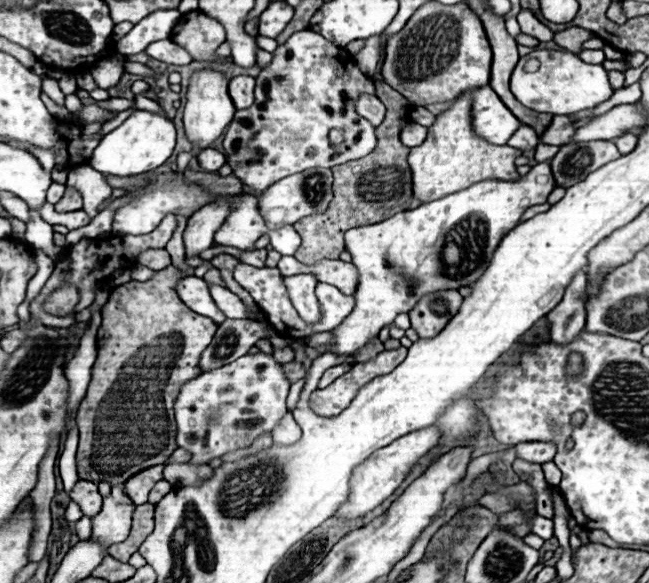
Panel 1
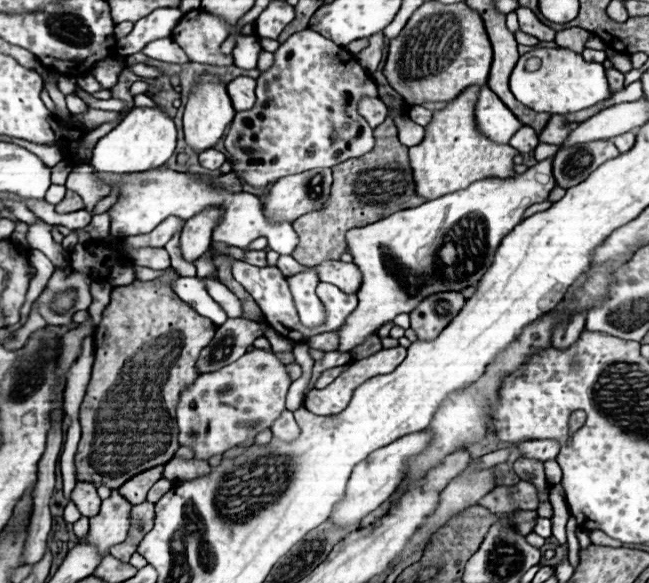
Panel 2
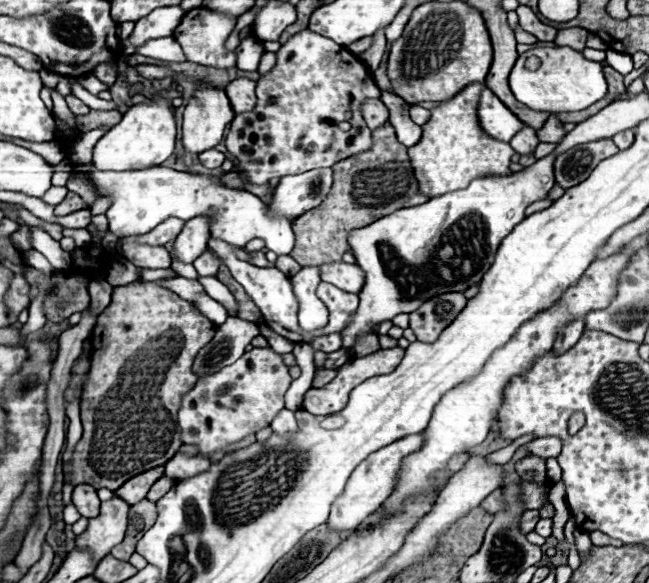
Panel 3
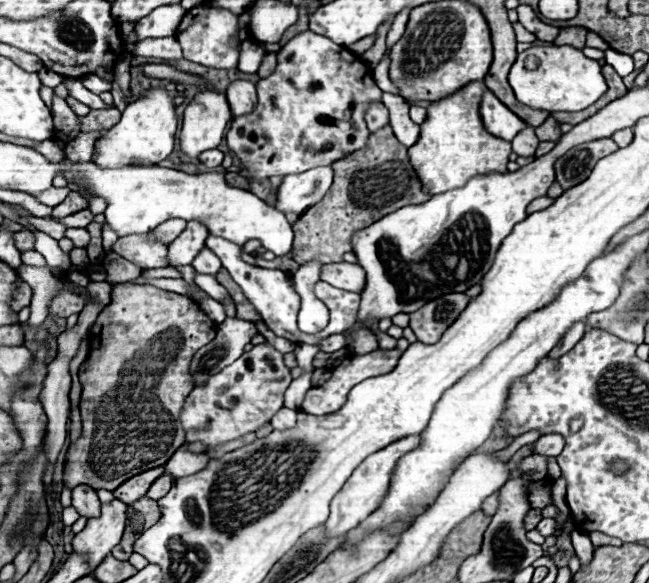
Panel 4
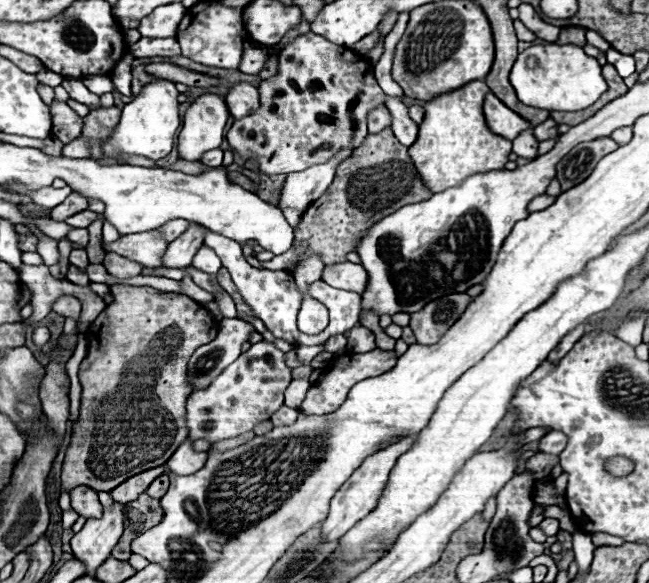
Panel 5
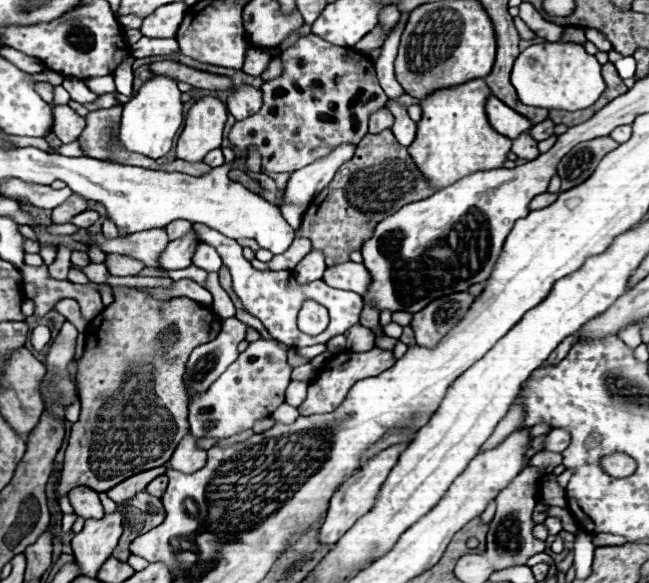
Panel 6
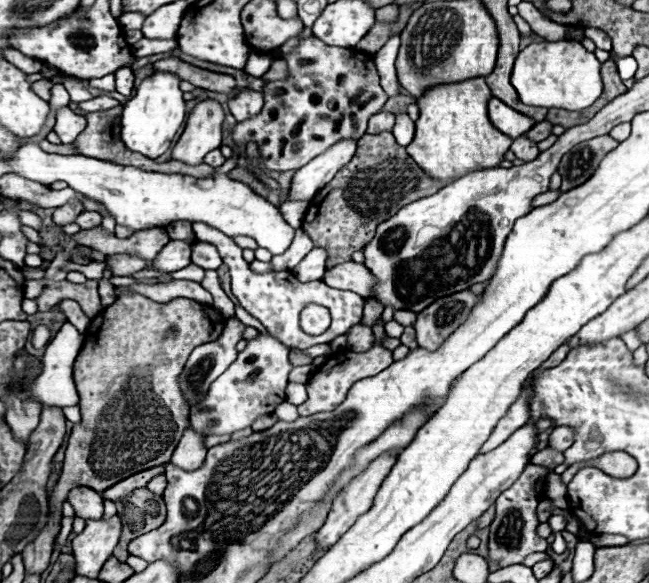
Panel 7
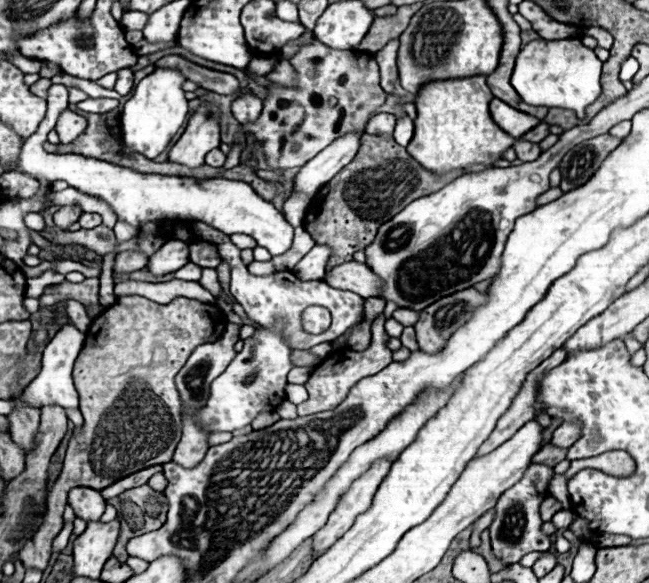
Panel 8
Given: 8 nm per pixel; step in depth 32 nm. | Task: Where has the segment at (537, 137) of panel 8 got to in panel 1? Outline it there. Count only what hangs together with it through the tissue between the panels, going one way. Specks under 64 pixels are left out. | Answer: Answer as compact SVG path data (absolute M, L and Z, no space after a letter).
M554 115L550 126L544 130L544 134L540 136L540 142L544 144L552 144L552 146L562 146L566 142L570 142L576 126L576 122L570 120L567 115Z

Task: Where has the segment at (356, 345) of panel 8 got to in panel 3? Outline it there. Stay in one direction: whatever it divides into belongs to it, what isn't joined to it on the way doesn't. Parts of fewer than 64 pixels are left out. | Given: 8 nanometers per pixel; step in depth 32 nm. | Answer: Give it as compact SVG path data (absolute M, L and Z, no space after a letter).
M374 332L370 334L364 334L358 338L358 342L354 344L354 348L350 348L350 354L352 356L366 356L366 354L372 354L380 350L380 344L378 344L378 336Z

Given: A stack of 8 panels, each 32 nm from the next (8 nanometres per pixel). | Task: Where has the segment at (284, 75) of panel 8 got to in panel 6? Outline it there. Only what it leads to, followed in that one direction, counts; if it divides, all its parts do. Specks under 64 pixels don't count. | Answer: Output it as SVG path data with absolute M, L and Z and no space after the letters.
M274 58L274 60L270 60L268 70L266 70L260 78L262 78L262 80L274 80L274 78L280 78L280 76L282 76L282 72L284 72L282 60L280 60L280 58Z

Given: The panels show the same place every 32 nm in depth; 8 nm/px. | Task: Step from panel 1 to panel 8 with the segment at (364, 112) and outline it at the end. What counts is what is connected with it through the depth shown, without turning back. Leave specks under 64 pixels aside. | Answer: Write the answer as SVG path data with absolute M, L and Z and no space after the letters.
M376 114L368 120L364 132L374 134L374 136L392 136L394 126L396 126L394 114Z

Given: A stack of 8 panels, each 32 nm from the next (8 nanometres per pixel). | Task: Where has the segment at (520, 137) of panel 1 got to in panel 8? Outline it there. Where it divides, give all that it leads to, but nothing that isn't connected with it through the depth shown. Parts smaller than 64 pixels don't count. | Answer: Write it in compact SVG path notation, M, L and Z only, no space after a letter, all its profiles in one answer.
M516 140L514 142L514 150L516 150L516 156L518 156L518 160L520 162L532 162L532 160L536 160L538 156L540 156L540 148L538 148L538 144L534 144L534 142L522 142L522 140Z

